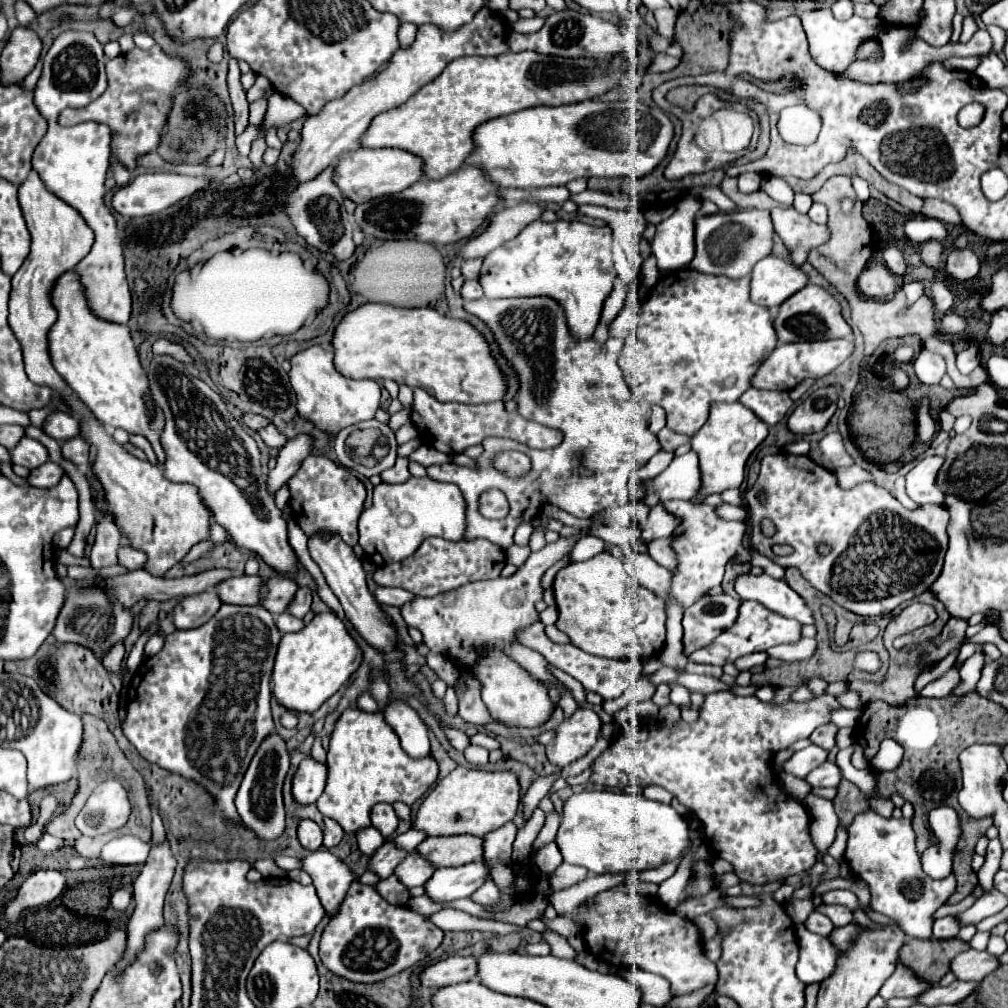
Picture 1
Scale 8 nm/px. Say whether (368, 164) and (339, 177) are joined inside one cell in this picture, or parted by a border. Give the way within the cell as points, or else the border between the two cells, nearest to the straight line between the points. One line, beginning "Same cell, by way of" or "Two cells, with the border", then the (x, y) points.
Same cell, by way of (355, 178)

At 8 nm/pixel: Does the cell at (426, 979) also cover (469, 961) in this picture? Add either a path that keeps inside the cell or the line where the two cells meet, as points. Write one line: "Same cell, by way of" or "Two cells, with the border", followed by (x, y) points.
Same cell, by way of (467, 961)

